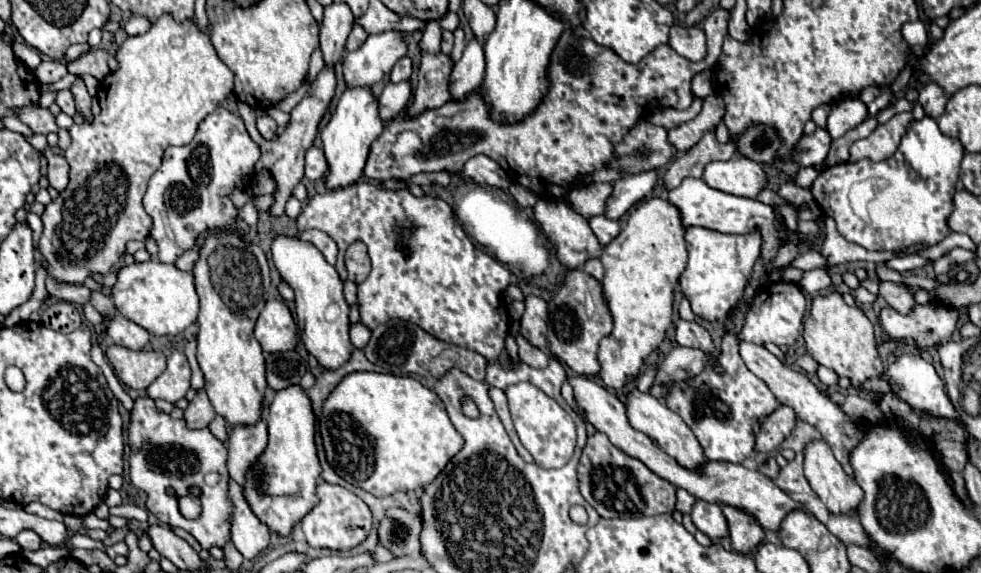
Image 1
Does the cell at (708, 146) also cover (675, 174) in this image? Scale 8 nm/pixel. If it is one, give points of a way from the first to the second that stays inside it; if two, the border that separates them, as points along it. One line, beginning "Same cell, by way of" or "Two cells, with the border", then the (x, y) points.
Same cell, by way of (695, 156)

